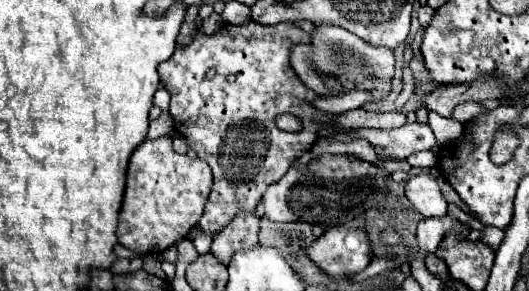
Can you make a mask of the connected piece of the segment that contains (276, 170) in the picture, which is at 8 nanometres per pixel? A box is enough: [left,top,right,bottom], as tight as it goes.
[158,23,326,235]

